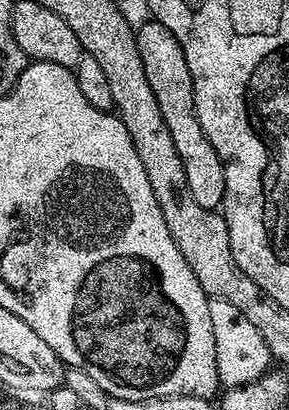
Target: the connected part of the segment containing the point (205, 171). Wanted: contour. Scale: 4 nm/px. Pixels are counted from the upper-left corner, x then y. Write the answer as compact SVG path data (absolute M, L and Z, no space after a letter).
M146 19L141 26L136 26L135 32L139 55L143 59L143 71L147 71L147 83L151 83L151 92L159 102L159 111L163 111L163 123L167 123L175 151L179 151L183 172L187 175L187 187L199 207L220 210L225 199L225 168L197 118L195 91L191 67L187 67L187 55L183 55L179 39L175 39L175 35L171 35L163 23Z

